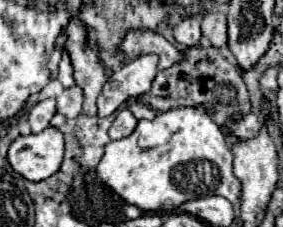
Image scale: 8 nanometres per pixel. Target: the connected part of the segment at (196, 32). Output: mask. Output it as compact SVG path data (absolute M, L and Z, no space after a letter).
M185 17L177 25L173 25L173 37L181 47L191 47L201 41L199 17Z

